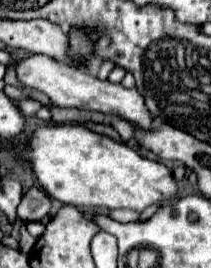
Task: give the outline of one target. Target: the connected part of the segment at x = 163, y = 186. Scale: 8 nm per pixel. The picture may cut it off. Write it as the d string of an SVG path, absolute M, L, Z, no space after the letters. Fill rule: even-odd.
M82 126L38 128L30 140L26 160L30 160L38 182L50 196L76 208L130 208L142 212L152 204L160 206L160 202L170 200L178 192L176 180L164 164L142 158L130 146Z

